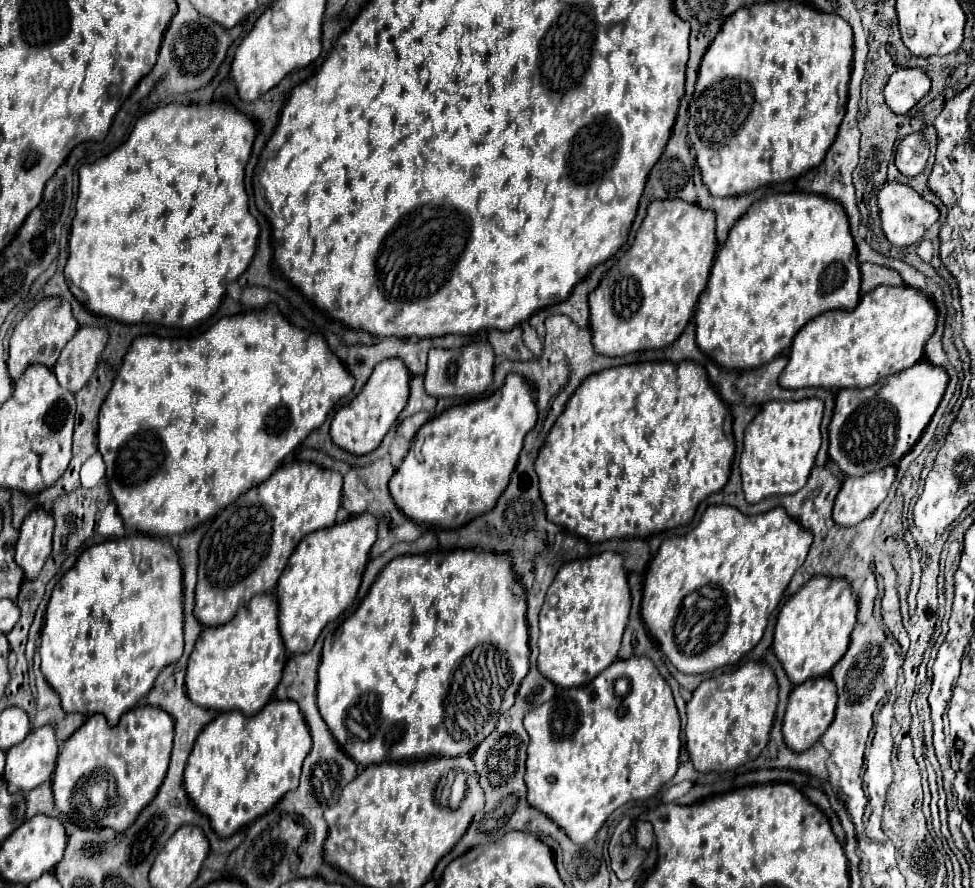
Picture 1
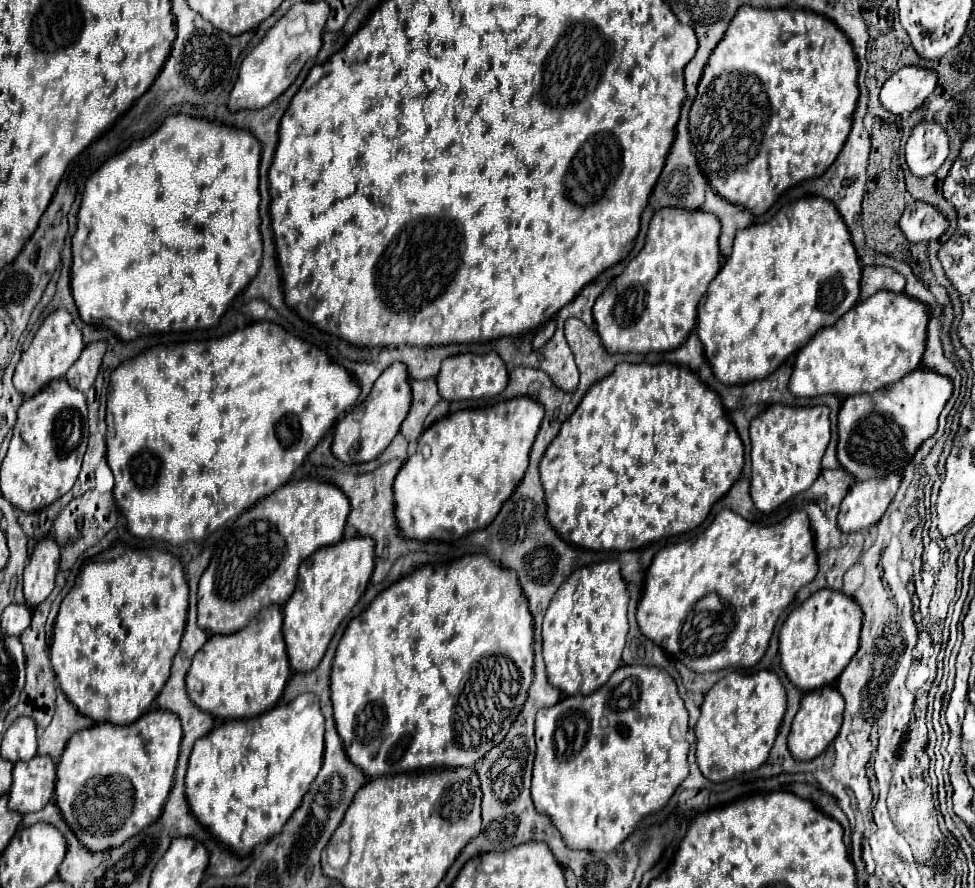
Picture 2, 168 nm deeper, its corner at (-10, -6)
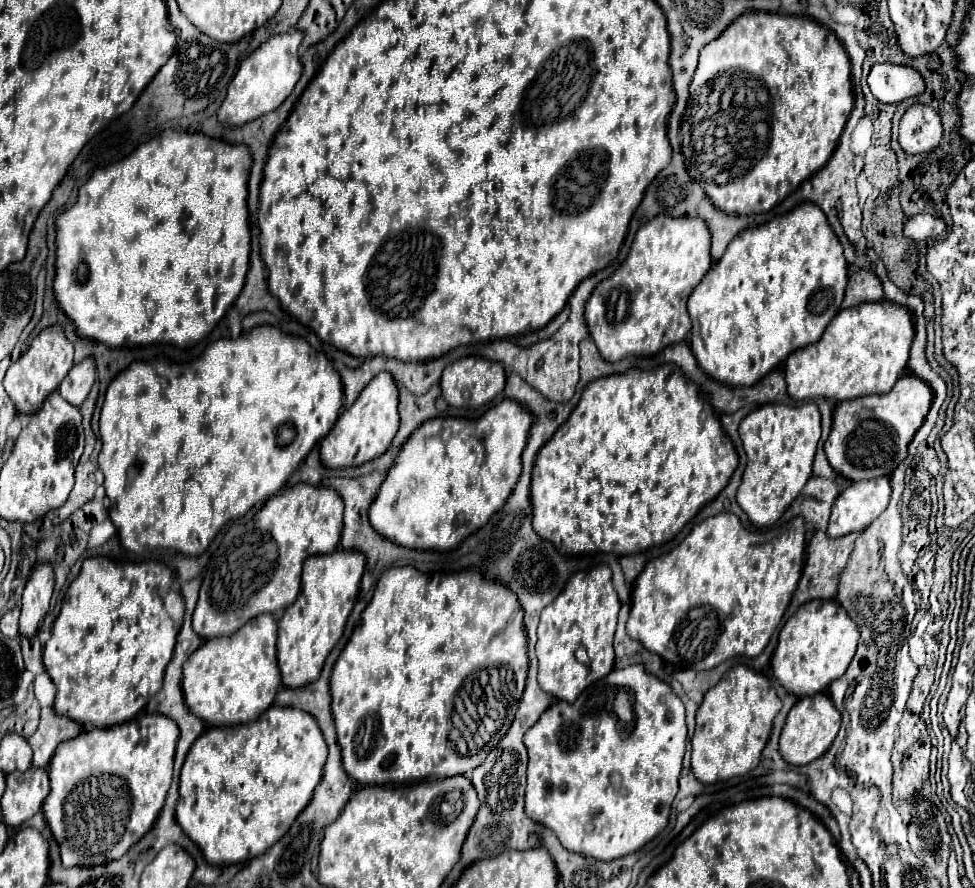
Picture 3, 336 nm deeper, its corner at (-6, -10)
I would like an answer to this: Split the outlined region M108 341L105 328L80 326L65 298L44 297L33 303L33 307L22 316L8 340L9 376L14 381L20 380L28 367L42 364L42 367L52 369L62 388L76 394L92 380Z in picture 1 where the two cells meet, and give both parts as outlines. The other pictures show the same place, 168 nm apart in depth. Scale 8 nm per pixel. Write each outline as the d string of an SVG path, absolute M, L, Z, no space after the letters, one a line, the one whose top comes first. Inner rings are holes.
M44 297L33 303L33 307L22 316L8 340L7 366L11 379L20 380L33 364L42 364L42 367L53 369L63 347L73 339L78 328L80 324L73 317L72 306L65 298Z
M80 326L63 347L52 369L60 386L73 394L85 388L92 380L108 341L105 328Z

